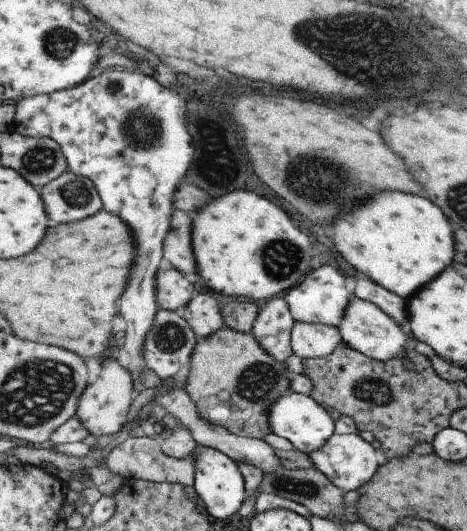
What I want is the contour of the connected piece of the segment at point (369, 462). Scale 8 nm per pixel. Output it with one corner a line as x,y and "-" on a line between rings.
358,433
331,435
327,444
323,445
321,449
317,449
313,453
305,453
305,455
311,457
314,467
322,471
331,480
331,483
345,492
359,490
364,484
369,483
377,475
379,467
387,460
383,449
375,449

